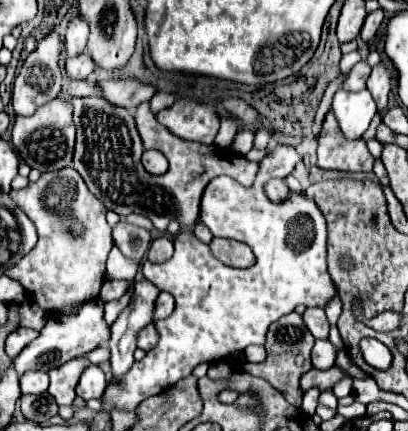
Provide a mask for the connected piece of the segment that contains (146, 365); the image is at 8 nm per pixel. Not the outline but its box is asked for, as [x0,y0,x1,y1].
[104,146,336,412]

